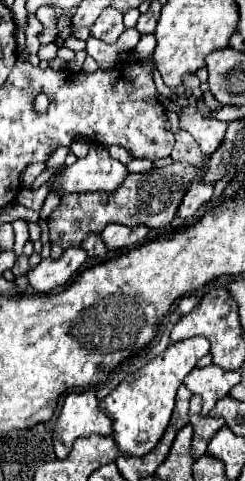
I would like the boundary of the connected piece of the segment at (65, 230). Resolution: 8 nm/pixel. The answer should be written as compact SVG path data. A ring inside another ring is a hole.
M172 163L162 169L150 169L140 175L128 175L124 183L112 191L112 193L74 193L62 197L60 205L52 211L48 219L50 227L50 243L60 245L62 249L68 247L78 247L82 239L94 231L102 231L110 223L120 223L128 227L136 225L146 225L148 229L160 229L168 225L174 219L180 201L190 185L192 177L196 175L198 169L192 165L182 165L182 163Z

